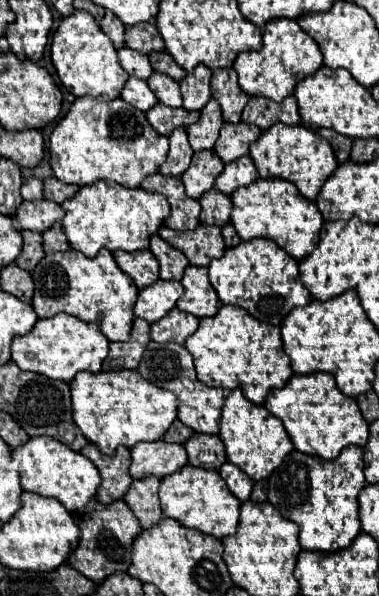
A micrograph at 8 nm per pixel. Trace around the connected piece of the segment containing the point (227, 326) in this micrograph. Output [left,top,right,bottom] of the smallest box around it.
[184,305,294,405]

